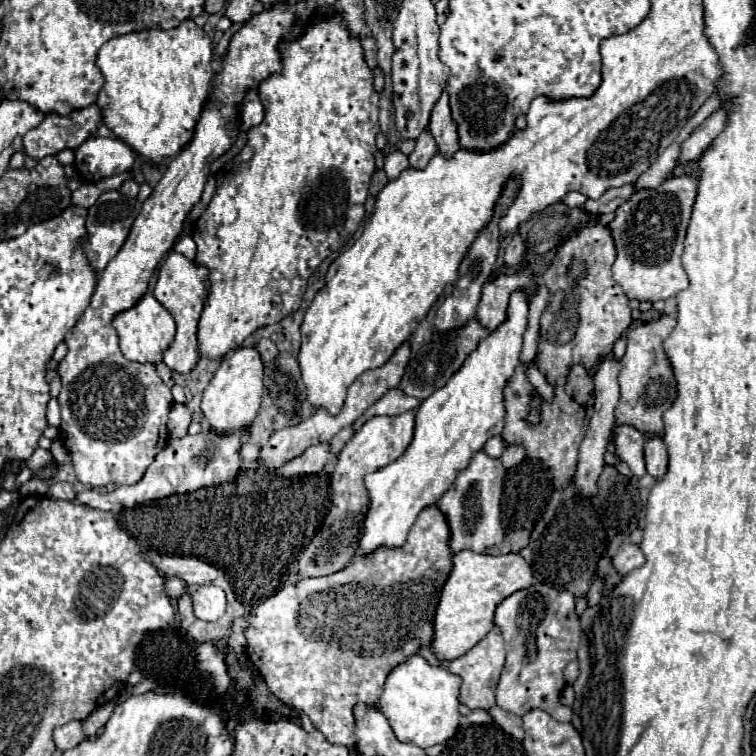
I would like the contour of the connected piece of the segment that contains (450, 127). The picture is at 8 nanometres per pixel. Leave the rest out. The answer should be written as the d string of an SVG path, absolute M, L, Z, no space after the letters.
M442 93L440 101L436 103L432 117L430 117L430 133L436 139L438 155L450 159L458 151L458 137L456 137L456 123L452 121L450 107L448 107L448 95Z

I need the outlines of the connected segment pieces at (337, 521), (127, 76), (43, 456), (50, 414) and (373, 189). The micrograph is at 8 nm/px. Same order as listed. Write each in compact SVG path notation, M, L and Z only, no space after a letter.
M404 411L396 417L372 417L368 419L360 431L354 433L352 441L340 451L338 463L332 473L332 507L328 517L324 519L324 525L320 527L320 533L312 539L312 545L302 553L298 561L298 575L302 577L322 577L336 573L344 569L352 557L356 555L356 525L360 525L360 517L364 515L364 509L368 507L368 491L364 487L362 477L366 473L378 471L392 461L396 461L414 437L414 419L416 411Z
M182 21L176 29L144 29L114 37L108 41L96 59L96 67L104 75L104 85L96 105L102 111L104 123L118 139L128 143L142 157L160 163L164 157L174 157L194 135L212 81L212 43L210 37L192 21Z
M36 449L34 453L32 453L32 457L26 461L26 467L28 469L32 469L32 471L38 471L38 469L42 469L48 461L52 461L52 455L50 455L50 451L46 451L46 449Z
M52 397L47 405L47 421L50 426L59 427L61 424L60 406L57 398Z
M376 171L376 173L374 173L374 177L372 177L372 183L370 183L370 195L372 195L372 197L376 197L376 195L380 193L380 189L382 189L382 187L386 187L386 183L388 183L386 173L384 173L384 171Z

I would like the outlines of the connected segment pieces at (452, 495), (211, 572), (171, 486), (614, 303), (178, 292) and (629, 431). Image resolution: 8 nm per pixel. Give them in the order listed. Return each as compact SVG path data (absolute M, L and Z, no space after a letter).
M484 451L472 457L468 469L456 477L454 485L444 493L444 497L436 503L438 511L446 517L450 527L450 541L448 547L452 553L470 549L474 553L486 553L488 547L494 547L504 541L504 531L500 525L500 497L504 485L504 467L500 459L488 457Z
M146 551L150 561L156 561L156 567L164 573L164 575L174 575L186 581L188 587L192 585L206 585L212 583L214 579L218 579L218 575L222 575L224 571L212 563L200 561L196 557L168 557L168 555L158 555L152 551Z
M206 431L200 435L186 435L182 439L170 439L136 485L122 485L120 489L114 489L112 493L104 493L104 495L100 491L88 489L76 495L74 501L102 509L102 511L120 513L122 509L132 509L134 505L144 505L144 503L164 499L170 495L190 493L202 487L232 481L240 471L238 447L242 443L242 437L244 437L242 433L234 433L232 437L220 437L212 431Z
M594 223L580 229L562 245L542 275L542 285L548 287L550 301L540 321L538 369L544 371L550 385L564 385L570 365L578 363L590 369L602 357L610 355L614 341L632 323L630 299L612 279L610 267L614 261L616 245L612 231L602 223Z
M170 251L166 263L160 267L158 283L152 291L154 299L158 303L162 303L176 321L176 337L174 337L174 343L164 351L164 363L172 371L178 371L182 375L190 373L198 365L198 359L200 359L196 331L198 331L198 319L200 319L202 307L204 307L204 301L208 295L208 287L210 287L208 269L198 267L194 261L188 261L182 253Z
M620 425L612 429L614 437L616 437L616 455L620 457L620 461L628 463L628 467L632 469L632 473L636 477L646 475L646 463L644 463L644 435L630 427L630 425Z

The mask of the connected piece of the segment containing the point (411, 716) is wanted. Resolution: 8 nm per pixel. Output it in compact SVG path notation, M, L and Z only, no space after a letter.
M412 655L398 667L390 671L384 683L384 693L380 697L380 711L388 719L394 735L402 743L412 743L422 749L432 745L442 745L450 737L454 737L460 725L458 711L458 691L460 677L448 673L444 667L434 667L426 663L422 657Z

